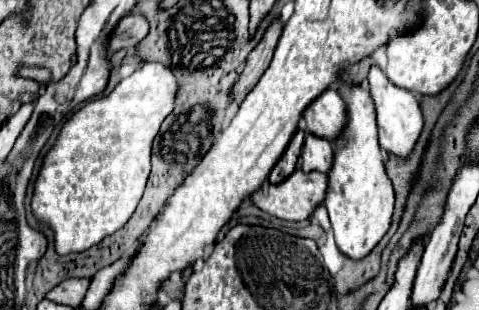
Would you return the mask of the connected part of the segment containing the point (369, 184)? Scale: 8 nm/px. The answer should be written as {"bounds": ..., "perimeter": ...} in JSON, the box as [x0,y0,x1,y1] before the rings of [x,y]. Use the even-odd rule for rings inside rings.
{"bounds":[325,80,393,260],"perimeter":[[[341,80],[339,92],[347,92],[347,130],[335,142],[333,172],[329,172],[329,192],[325,206],[331,218],[337,248],[351,260],[365,258],[387,234],[393,218],[393,186],[383,166],[383,152],[377,140],[377,124],[371,96],[361,86],[347,86]]]}

